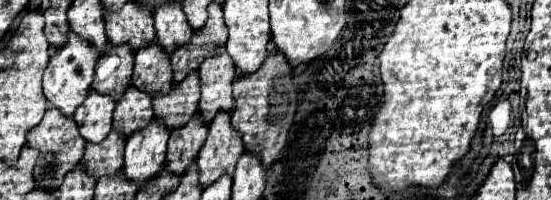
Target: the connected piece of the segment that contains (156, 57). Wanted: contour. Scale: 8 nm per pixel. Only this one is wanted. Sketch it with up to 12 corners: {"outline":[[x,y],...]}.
{"outline":[[161,45],[135,53],[131,83],[147,93],[171,89],[171,61]]}

